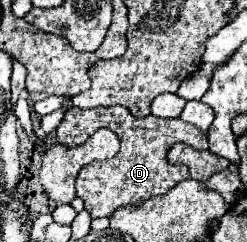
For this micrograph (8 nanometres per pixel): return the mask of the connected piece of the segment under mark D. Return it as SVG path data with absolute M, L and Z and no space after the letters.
M123 106L89 108L89 110L69 108L65 112L63 122L57 128L57 142L65 146L79 146L79 144L85 144L85 140L89 140L89 136L99 128L113 130L121 140L121 150L111 160L105 160L105 162L97 160L97 162L91 162L89 166L83 166L77 176L77 196L85 200L85 210L93 218L111 216L117 208L141 204L143 200L149 200L151 196L161 196L163 192L173 188L177 182L189 178L189 172L191 172L191 178L205 182L213 174L225 170L231 164L229 160L223 160L221 156L215 156L213 152L209 152L207 136L199 128L183 122L181 118L159 118L153 114L145 118L135 118Z

